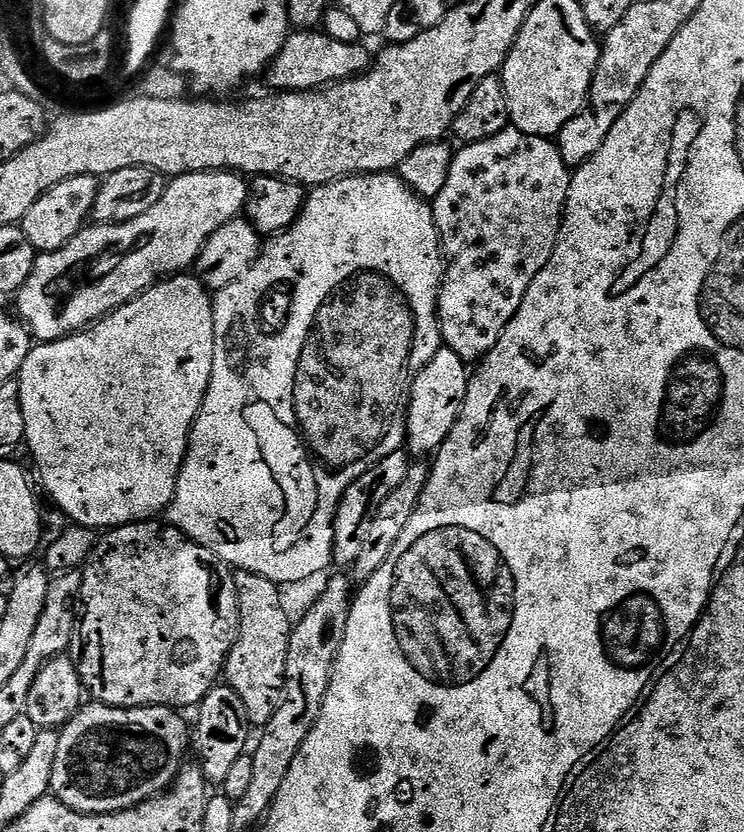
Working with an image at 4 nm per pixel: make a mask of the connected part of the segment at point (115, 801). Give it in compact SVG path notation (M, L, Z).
M99 702L85 703L74 714L74 718L63 728L59 729L60 741L58 742L58 759L54 761L54 774L52 775L51 795L61 800L66 806L70 806L76 812L85 812L91 816L106 814L107 812L121 812L127 808L137 808L140 804L145 804L147 800L152 800L156 796L162 796L171 788L176 776L180 773L182 765L190 752L190 728L184 725L184 720L179 711L175 708L112 708L108 704Z

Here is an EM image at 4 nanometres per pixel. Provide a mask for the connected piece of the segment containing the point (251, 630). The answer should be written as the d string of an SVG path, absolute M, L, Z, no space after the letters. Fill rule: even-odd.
M256 572L235 573L238 602L240 603L240 633L224 663L223 679L227 687L242 698L252 726L263 726L274 718L284 698L286 678L286 654L292 637L293 621L288 621L281 589L272 580L262 578Z

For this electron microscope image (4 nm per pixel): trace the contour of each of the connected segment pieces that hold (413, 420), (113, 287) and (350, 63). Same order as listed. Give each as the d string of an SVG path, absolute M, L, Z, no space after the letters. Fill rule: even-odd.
M441 346L438 354L434 354L430 363L421 370L420 377L412 387L412 402L408 406L408 434L406 437L406 448L409 453L417 452L420 455L417 457L428 458L439 452L441 446L446 442L446 438L450 438L454 426L460 421L460 415L464 413L469 387L469 361L461 358L454 349Z
M188 172L184 176L175 177L164 191L158 206L146 210L146 214L121 224L93 223L74 234L66 246L53 252L39 253L30 278L26 278L26 286L22 286L14 296L19 319L28 325L35 339L40 342L62 340L84 331L103 316L109 316L115 308L142 295L153 284L187 273L195 265L210 234L214 234L218 226L226 226L226 222L237 219L245 211L249 195L249 181L238 172Z
M296 30L289 35L288 43L267 73L273 89L282 92L314 92L329 84L341 84L368 71L374 63L373 53L364 49L363 43L351 44L330 38L323 30Z

